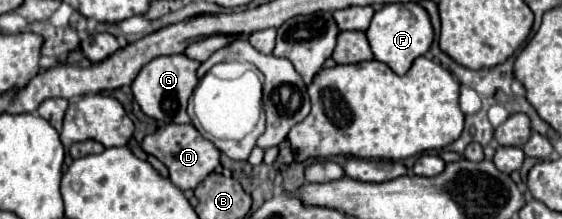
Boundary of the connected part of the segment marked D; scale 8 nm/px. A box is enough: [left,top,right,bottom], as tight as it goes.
[140,124,220,190]

